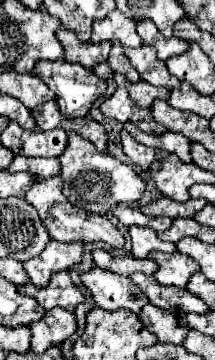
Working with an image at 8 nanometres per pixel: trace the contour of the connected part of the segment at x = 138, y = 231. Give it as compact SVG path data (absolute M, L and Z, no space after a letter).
M130 226L130 238L132 238L132 256L136 258L146 258L152 250L160 250L168 254L176 252L176 244L160 240L154 230L144 226Z

